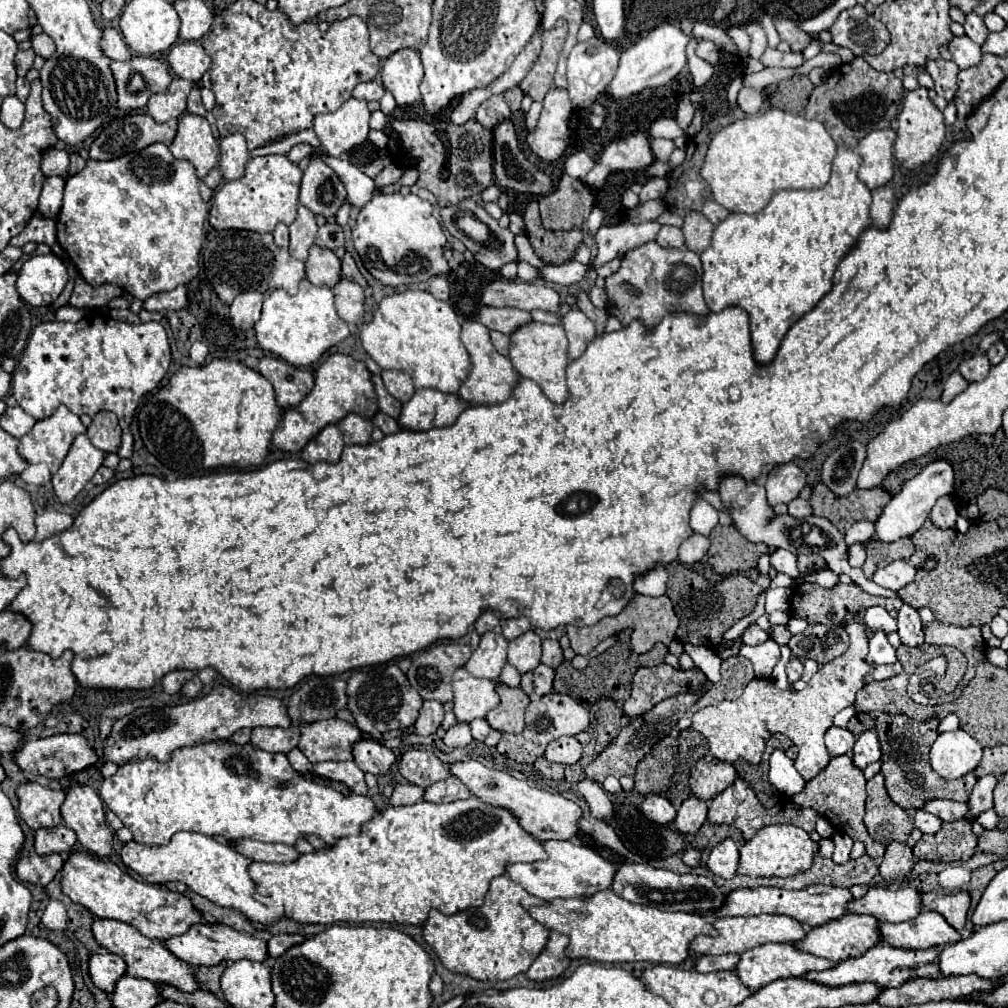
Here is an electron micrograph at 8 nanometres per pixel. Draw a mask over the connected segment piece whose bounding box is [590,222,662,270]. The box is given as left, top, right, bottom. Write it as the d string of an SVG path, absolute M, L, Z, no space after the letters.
M642 222L642 224L620 224L620 226L600 226L594 234L598 254L590 268L598 268L614 258L622 258L626 252L642 246L656 238L658 230L662 228L660 222Z

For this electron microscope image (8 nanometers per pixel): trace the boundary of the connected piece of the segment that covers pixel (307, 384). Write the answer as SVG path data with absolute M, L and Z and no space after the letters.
M266 356L260 360L258 372L270 380L276 390L276 400L280 408L294 408L314 386L312 370L292 366L276 356Z

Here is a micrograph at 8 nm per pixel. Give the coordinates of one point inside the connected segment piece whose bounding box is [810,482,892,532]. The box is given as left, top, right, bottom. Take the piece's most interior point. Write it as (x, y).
(861, 504)

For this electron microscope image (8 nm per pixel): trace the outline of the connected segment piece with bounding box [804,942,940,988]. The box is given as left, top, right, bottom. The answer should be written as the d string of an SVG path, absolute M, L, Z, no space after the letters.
M886 942L872 946L870 950L866 950L866 954L862 954L858 958L846 958L828 970L804 974L806 980L818 982L818 984L824 984L830 988L846 986L846 984L858 984L858 982L872 982L872 984L878 984L882 988L888 988L888 986L900 986L910 978L938 978L938 976L940 976L938 948L904 950L904 948L894 948Z

